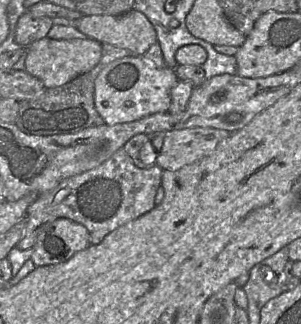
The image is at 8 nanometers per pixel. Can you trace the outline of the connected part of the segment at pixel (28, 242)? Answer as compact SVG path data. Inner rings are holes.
M123 148L117 150L99 166L70 176L48 193L38 195L27 209L24 233L16 247L20 250L32 248L41 228L58 218L68 218L82 224L90 234L90 244L99 244L108 233L155 207L155 195L161 185L162 172L163 169L156 164L146 169L139 168Z

